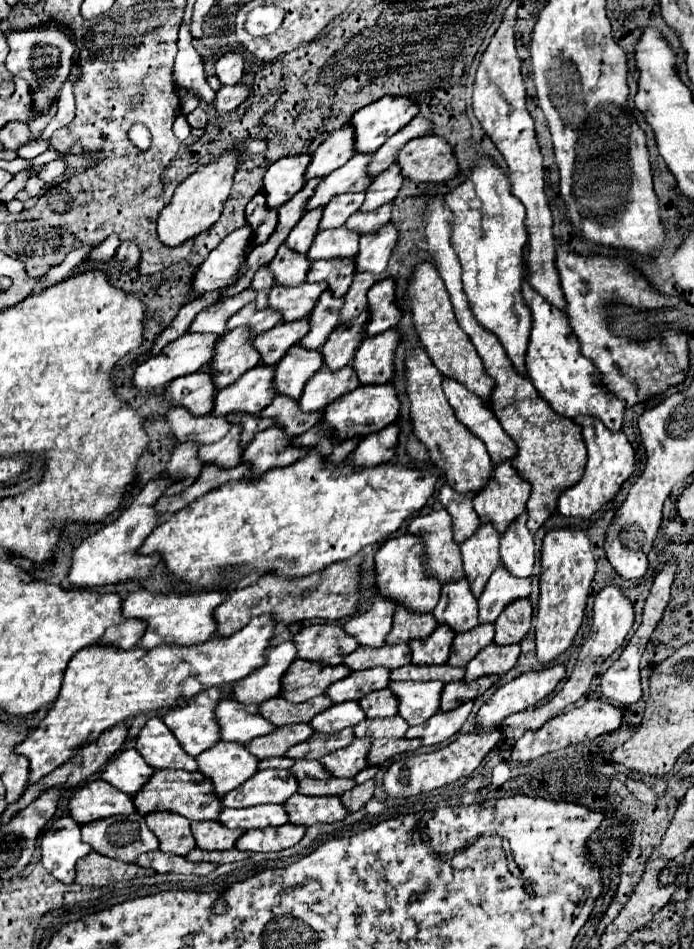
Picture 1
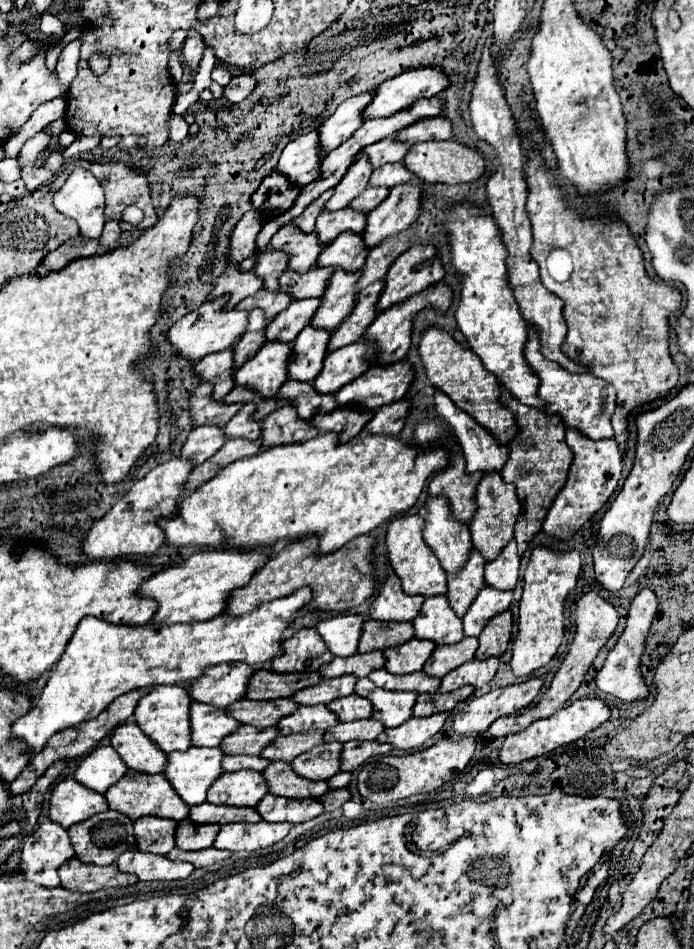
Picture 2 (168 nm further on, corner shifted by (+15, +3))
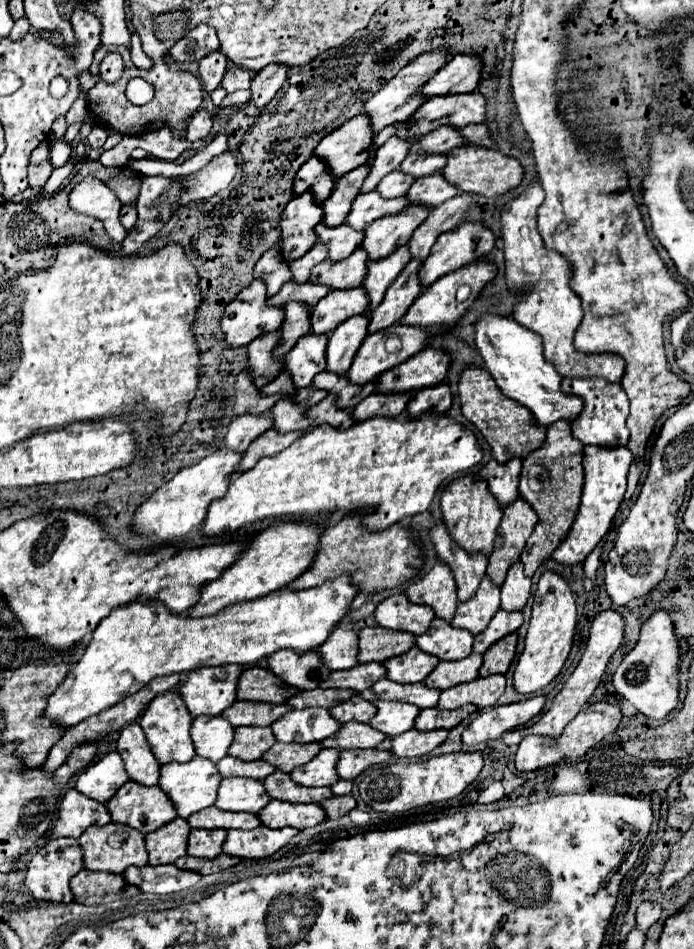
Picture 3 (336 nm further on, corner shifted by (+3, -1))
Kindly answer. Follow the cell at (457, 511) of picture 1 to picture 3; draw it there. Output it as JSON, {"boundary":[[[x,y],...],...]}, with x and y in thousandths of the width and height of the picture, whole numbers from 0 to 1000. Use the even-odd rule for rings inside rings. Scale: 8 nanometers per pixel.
{"boundary":[[[631,552],[622,556],[622,569],[628,573],[628,582],[640,594],[651,601],[651,607],[660,617],[660,634],[677,632],[686,622],[692,611],[700,605],[700,588],[695,584],[674,586],[671,580],[666,580],[643,561],[640,552]]]}

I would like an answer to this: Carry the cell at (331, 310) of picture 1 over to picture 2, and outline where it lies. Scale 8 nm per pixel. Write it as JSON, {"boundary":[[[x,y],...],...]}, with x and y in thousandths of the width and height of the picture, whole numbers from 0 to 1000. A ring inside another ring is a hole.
{"boundary":[[[481,287],[473,295],[473,303],[467,306],[467,312],[461,314],[464,320],[455,327],[455,333],[450,333],[447,344],[461,348],[481,348],[504,329],[510,322],[510,299],[513,299],[516,287]]]}

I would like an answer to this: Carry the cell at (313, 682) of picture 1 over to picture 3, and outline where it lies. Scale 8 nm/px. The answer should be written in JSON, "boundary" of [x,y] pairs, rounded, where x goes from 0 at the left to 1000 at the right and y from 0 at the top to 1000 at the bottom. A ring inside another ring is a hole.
{"boundary":[[[352,704],[340,725],[340,738],[360,738],[360,740],[389,740],[389,742],[409,742],[418,733],[429,727],[412,723],[401,712],[395,712],[383,704]]]}

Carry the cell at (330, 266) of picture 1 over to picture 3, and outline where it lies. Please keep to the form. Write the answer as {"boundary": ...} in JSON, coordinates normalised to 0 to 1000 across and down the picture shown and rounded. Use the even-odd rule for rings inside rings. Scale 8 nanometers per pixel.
{"boundary":[[[594,219],[594,223],[573,223],[553,228],[527,238],[524,255],[519,257],[536,274],[548,274],[565,268],[571,261],[588,255],[588,249],[617,230],[617,219]]]}

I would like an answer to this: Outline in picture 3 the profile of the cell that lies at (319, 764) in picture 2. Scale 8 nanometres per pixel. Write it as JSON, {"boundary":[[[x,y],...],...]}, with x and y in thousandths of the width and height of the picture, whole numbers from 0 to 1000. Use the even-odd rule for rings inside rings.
{"boundary":[[[467,788],[444,805],[421,811],[418,820],[432,828],[478,828],[490,822],[484,816],[487,795],[484,788]]]}

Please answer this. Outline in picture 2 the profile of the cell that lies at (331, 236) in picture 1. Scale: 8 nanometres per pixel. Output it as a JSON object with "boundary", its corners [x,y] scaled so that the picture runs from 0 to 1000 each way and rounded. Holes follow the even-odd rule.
{"boundary":[[[493,219],[484,223],[464,223],[455,232],[455,249],[461,253],[461,257],[476,257],[484,249],[490,249],[493,244],[513,244],[519,247],[519,242],[524,242],[527,236],[527,226],[504,221],[504,219]]]}

